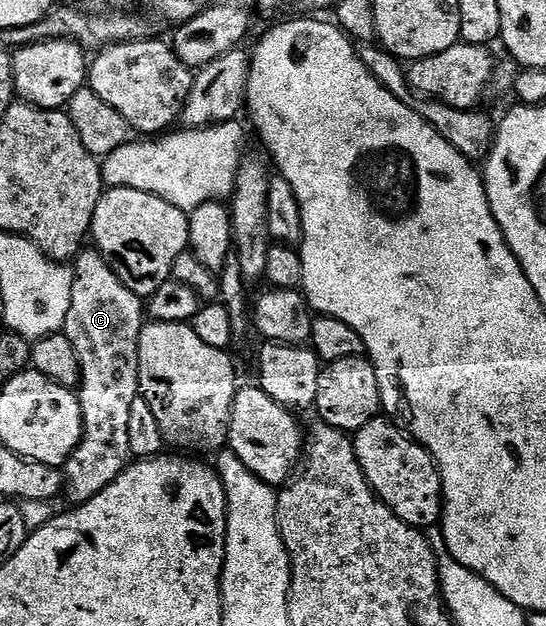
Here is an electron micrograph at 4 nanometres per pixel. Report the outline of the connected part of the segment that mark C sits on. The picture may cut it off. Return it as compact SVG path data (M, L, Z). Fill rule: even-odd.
M80 250L73 260L73 270L73 297L62 334L73 345L79 362L77 394L83 410L83 436L65 464L65 495L72 499L72 504L78 505L97 497L133 459L129 449L129 412L133 410L133 401L140 398L139 338L145 326L145 303L123 284L100 251Z

